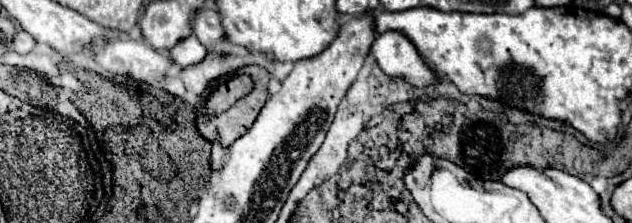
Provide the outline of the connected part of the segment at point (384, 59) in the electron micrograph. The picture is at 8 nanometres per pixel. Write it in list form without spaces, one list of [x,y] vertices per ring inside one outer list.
[[[382,33],[372,43],[372,55],[390,77],[402,77],[416,87],[434,81],[434,71],[420,59],[416,47],[402,33]]]

